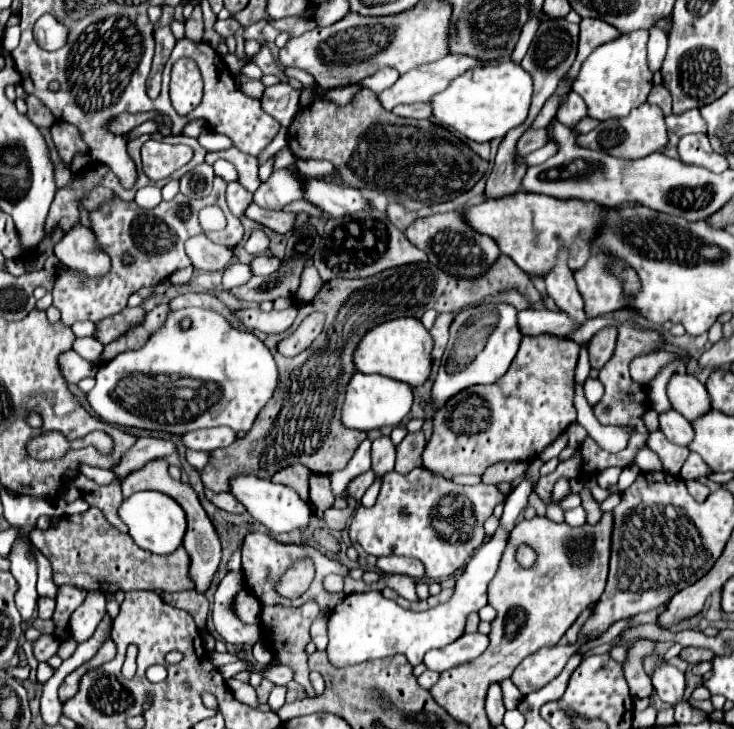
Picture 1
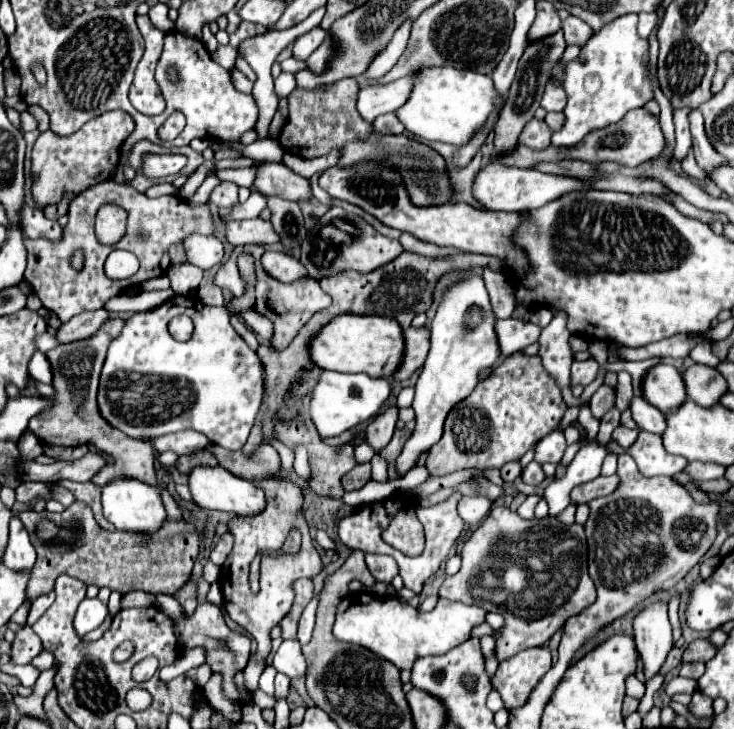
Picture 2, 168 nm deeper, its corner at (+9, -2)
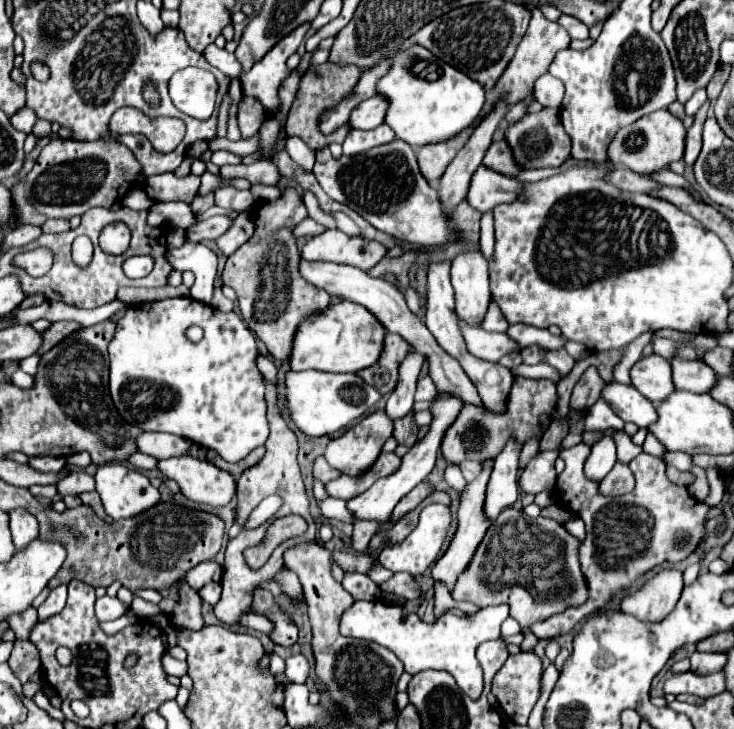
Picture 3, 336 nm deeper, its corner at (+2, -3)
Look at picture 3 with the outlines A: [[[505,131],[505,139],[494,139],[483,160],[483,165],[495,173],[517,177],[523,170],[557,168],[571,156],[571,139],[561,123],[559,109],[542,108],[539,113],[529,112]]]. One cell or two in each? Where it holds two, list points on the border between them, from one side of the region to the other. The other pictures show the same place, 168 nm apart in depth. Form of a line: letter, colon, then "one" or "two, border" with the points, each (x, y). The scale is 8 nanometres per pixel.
A: two, border (504, 139), (513, 154), (514, 161), (523, 169)

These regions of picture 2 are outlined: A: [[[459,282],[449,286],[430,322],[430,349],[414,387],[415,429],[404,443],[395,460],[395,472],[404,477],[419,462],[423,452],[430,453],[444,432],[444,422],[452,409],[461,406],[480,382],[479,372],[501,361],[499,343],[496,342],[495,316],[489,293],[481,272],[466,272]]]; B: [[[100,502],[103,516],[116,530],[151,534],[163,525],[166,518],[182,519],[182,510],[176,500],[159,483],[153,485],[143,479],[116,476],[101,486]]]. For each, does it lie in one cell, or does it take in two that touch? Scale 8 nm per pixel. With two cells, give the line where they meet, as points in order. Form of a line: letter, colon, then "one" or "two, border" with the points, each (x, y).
A: one
B: two, border (163, 488), (161, 490), (161, 499), (168, 517)

